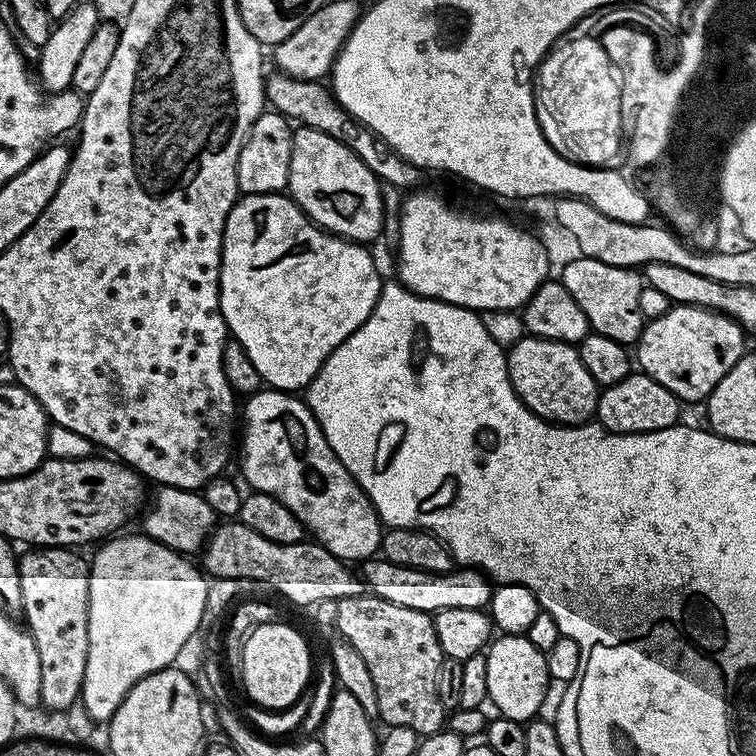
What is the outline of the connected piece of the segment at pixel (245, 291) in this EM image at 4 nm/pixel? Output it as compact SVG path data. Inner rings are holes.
M284 192L244 194L237 199L224 227L220 309L231 339L244 347L265 385L291 393L307 389L332 351L370 318L380 297L382 279L368 251L365 245L319 228Z

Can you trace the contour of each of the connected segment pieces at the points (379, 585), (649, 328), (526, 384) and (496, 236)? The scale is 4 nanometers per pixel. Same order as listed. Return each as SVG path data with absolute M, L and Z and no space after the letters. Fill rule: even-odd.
M369 558L363 561L362 568L364 568L362 579L371 595L382 598L386 602L394 602L394 606L406 606L406 610L422 610L433 614L442 610L487 609L494 587L493 581L483 572L463 566L450 572L423 572L422 570L414 570L410 566L398 566L383 558Z
M677 304L669 307L668 312L662 314L662 318L654 318L645 323L642 334L634 345L634 360L643 375L666 386L666 390L670 390L670 394L674 394L677 400L704 402L714 390L714 386L718 386L718 382L722 382L722 378L726 378L726 374L730 374L732 367L746 354L744 340L746 341L746 333L737 320L731 320L729 316L712 312L708 308Z
M528 334L507 349L506 355L510 382L535 416L561 426L587 424L595 417L598 386L590 378L590 370L582 366L580 353L573 345Z
M416 190L411 194L405 195L400 205L400 219L398 221L398 227L400 227L400 253L396 256L395 279L403 284L405 288L409 288L414 294L441 300L454 306L462 306L463 308L468 308L471 312L483 314L494 310L523 309L525 302L538 290L538 286L542 286L550 276L546 250L542 246L539 235L532 233L531 236L526 229L519 228L518 225L511 224L510 221L503 220L500 216L475 216L472 212L459 212L454 205L448 204L446 197L439 196L436 192L424 191Z

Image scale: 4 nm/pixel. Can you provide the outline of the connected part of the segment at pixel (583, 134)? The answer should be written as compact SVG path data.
M575 36L568 38L573 40L565 39L557 43L538 65L534 76L536 117L546 142L550 142L550 146L561 160L572 160L578 166L608 166L620 152L624 122L626 126L626 115L622 112L623 82L615 62L606 54L596 36Z

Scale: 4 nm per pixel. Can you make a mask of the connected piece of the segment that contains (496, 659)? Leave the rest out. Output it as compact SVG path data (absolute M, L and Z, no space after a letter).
M497 635L486 649L486 686L488 700L506 720L527 722L537 715L544 704L550 681L546 670L546 655L530 642L527 635Z

